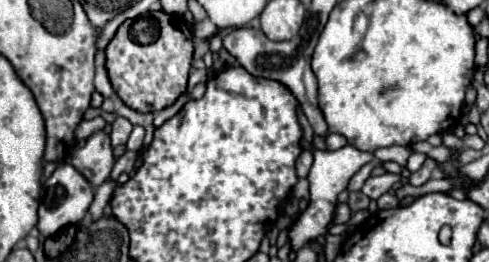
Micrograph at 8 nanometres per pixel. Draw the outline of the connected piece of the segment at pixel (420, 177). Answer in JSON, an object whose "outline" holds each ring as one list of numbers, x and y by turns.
{"outline":[[428,158,428,160,422,164,422,168,410,176,410,184,412,184,412,186,420,186,420,184,424,184,424,182,434,174,434,172,432,172,432,170,434,170,434,164,436,164,436,160]]}

